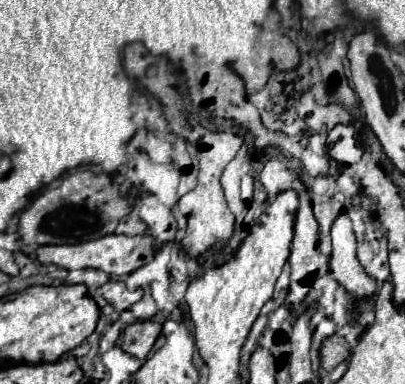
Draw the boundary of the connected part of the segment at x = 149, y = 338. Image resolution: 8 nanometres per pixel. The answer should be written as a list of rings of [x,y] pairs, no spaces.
[[[152,319],[136,321],[126,327],[122,349],[138,359],[144,359],[148,351],[154,347],[160,331],[162,331],[162,325],[158,321],[152,321]]]

